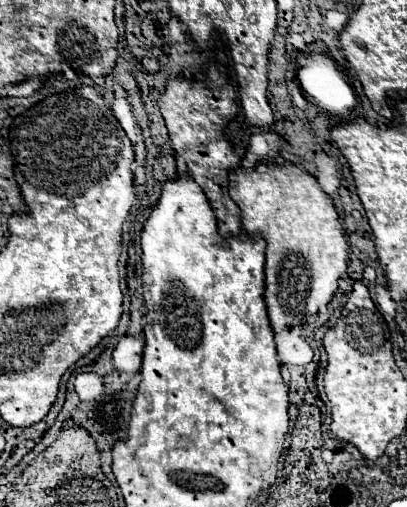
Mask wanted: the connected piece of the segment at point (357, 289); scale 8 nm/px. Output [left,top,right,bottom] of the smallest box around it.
[349,281,377,313]

